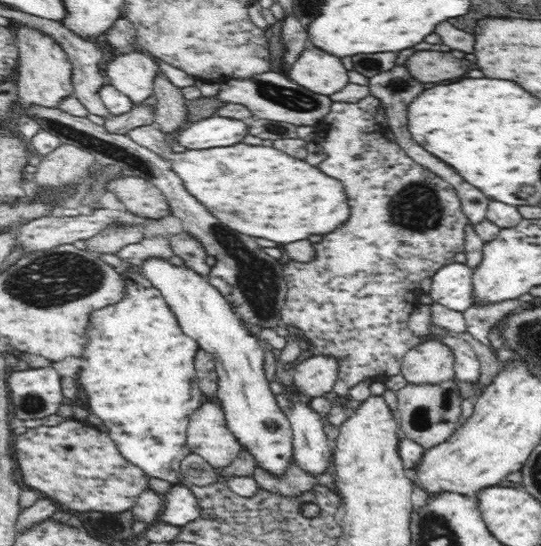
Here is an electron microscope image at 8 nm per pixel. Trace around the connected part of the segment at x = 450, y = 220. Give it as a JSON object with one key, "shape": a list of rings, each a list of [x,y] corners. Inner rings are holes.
{"shape":[[[369,95],[359,102],[332,102],[330,111],[322,118],[321,123],[315,128],[315,142],[321,144],[327,158],[317,164],[319,170],[323,170],[327,176],[337,178],[347,192],[349,198],[349,206],[351,206],[351,216],[347,222],[343,222],[343,226],[339,226],[337,230],[329,232],[323,236],[321,242],[313,244],[315,246],[315,258],[309,262],[299,262],[289,259],[287,264],[283,266],[283,276],[287,283],[287,298],[281,309],[281,320],[283,325],[295,326],[297,330],[301,330],[301,334],[306,336],[307,341],[311,344],[311,351],[315,355],[332,356],[338,360],[338,375],[333,391],[339,395],[346,395],[349,389],[363,380],[373,378],[373,376],[395,376],[400,373],[403,357],[408,350],[415,348],[421,338],[413,334],[409,329],[409,316],[420,303],[421,294],[420,282],[423,278],[431,278],[439,268],[455,262],[455,254],[464,252],[464,226],[468,223],[467,216],[463,213],[461,201],[456,190],[451,183],[441,180],[438,174],[431,172],[428,168],[421,166],[415,162],[407,153],[393,141],[381,135],[381,126],[375,122],[375,116],[379,112],[380,100]]]}

